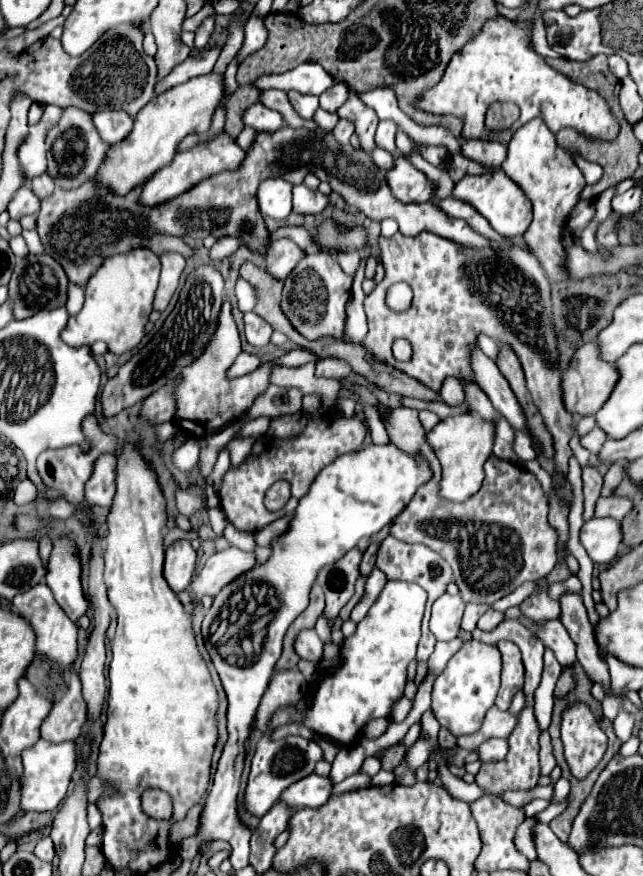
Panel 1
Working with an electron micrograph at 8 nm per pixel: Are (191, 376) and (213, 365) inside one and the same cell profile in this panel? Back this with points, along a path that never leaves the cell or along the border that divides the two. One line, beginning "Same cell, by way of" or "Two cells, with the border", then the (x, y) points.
Same cell, by way of (202, 369)

